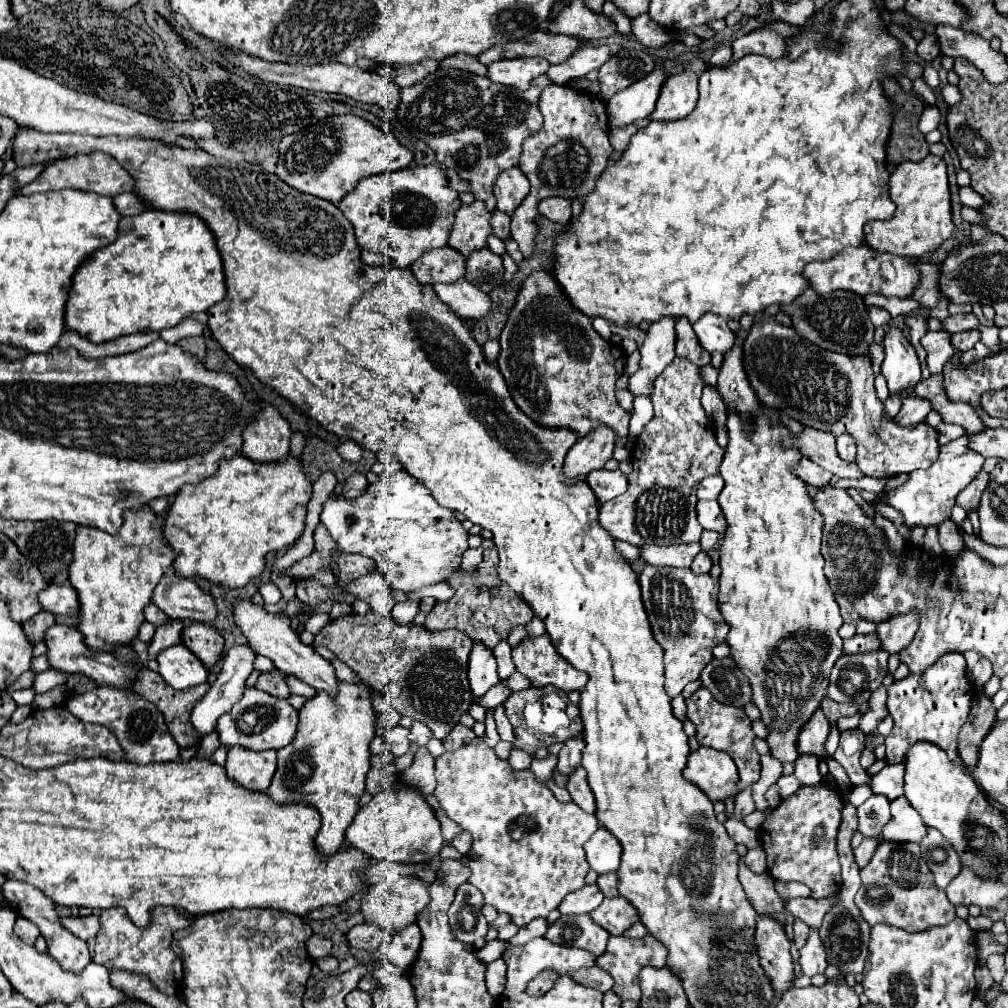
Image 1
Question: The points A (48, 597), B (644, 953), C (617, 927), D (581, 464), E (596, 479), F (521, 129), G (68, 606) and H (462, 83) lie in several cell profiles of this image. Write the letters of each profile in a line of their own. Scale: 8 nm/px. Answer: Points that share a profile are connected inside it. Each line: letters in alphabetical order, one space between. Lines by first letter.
A G
B
C
D
E
F H

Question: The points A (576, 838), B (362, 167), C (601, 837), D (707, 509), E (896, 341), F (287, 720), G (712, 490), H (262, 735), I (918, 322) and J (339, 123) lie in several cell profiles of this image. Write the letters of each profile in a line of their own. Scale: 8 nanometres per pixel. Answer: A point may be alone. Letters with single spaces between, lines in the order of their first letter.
A
B J
C
D
E
F H
G
I

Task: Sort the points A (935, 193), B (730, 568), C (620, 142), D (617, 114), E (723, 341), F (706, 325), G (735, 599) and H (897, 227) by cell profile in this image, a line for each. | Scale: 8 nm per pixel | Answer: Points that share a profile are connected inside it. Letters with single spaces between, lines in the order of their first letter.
A H
B G
C
D
E F

